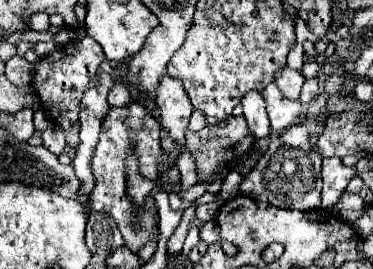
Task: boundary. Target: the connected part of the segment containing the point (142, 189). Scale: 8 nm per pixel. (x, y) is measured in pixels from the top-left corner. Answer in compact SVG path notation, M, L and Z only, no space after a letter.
M131 153L127 157L127 193L137 205L143 205L145 197L153 191L153 187L155 187L153 181L147 181L137 173L137 157L135 153Z

